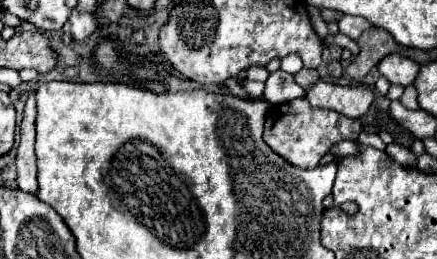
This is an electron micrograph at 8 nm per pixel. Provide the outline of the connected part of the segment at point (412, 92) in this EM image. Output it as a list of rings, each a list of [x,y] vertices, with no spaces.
[[[407,86],[407,88],[405,88],[405,92],[403,92],[403,96],[401,96],[399,100],[403,102],[403,106],[405,106],[405,108],[413,108],[413,110],[417,110],[417,108],[419,108],[415,86]]]

